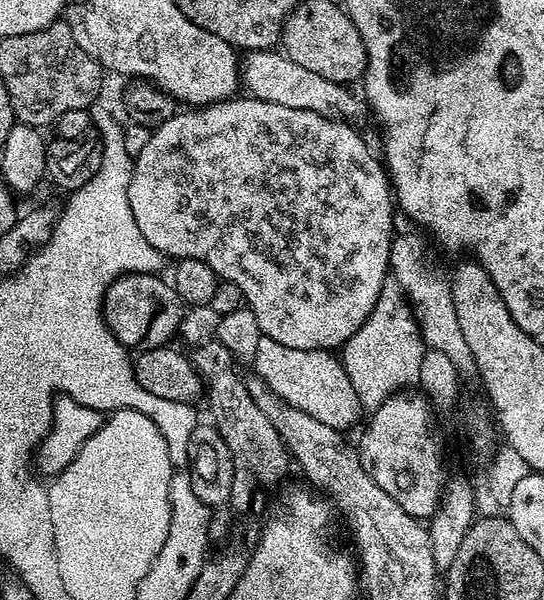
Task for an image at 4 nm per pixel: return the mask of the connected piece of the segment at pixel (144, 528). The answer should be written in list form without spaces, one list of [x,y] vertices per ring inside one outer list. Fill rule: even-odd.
[[[134,409],[114,410],[102,422],[99,431],[85,441],[67,468],[56,474],[52,484],[48,484],[48,507],[45,508],[45,517],[49,517],[49,541],[53,541],[53,569],[57,569],[57,573],[152,573],[165,551],[165,545],[168,545],[169,534],[173,532],[170,495],[174,472],[165,434],[155,423],[151,423],[150,417]]]

